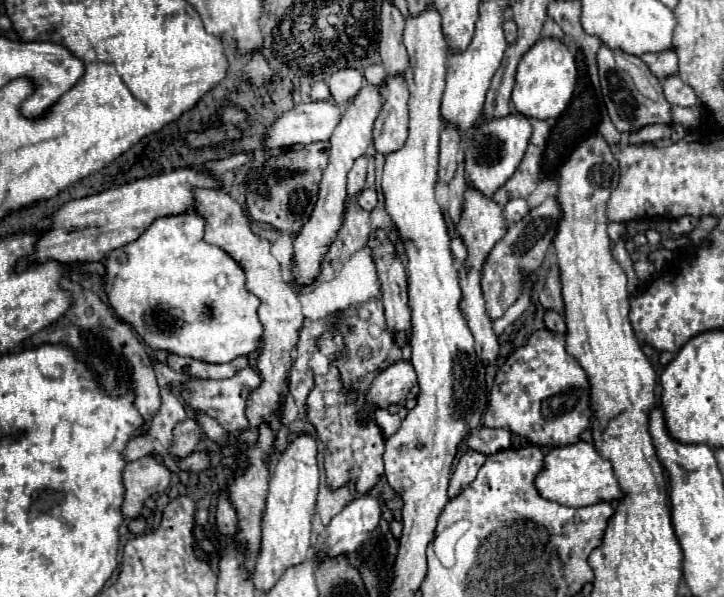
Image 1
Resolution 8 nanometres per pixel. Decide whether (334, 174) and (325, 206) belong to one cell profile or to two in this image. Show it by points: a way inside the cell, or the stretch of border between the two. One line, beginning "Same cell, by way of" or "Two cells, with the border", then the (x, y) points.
Same cell, by way of (328, 206)

